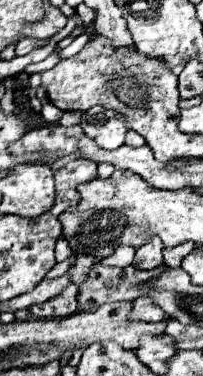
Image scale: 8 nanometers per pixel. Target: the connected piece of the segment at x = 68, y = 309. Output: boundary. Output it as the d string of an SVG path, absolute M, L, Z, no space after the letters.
M70 283L67 288L58 296L48 300L46 304L32 306L28 308L34 318L44 318L44 316L70 316L78 309L77 286Z

